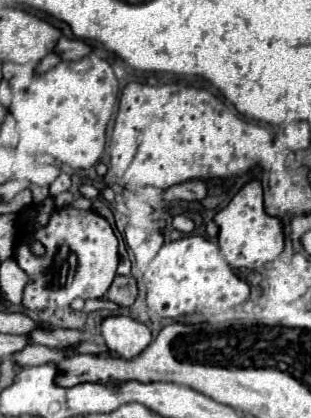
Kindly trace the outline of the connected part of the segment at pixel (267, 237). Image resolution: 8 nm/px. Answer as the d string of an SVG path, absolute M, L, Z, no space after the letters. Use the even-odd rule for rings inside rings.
M258 179L248 181L232 197L232 201L214 215L214 223L218 225L218 245L222 249L222 255L236 269L260 269L264 263L270 263L284 253L284 223L280 217L266 213L264 189Z

